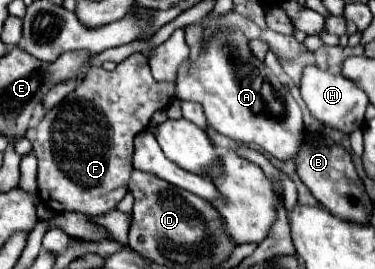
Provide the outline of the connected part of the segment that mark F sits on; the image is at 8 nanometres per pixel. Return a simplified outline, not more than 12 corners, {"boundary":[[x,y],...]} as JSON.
{"boundary":[[143,54],[85,80],[27,132],[39,196],[99,216],[133,140],[175,98]]}

